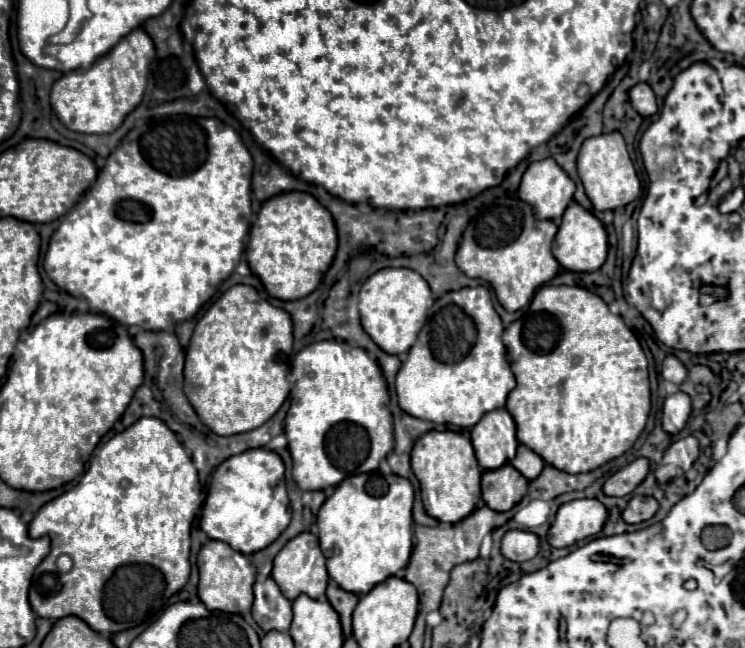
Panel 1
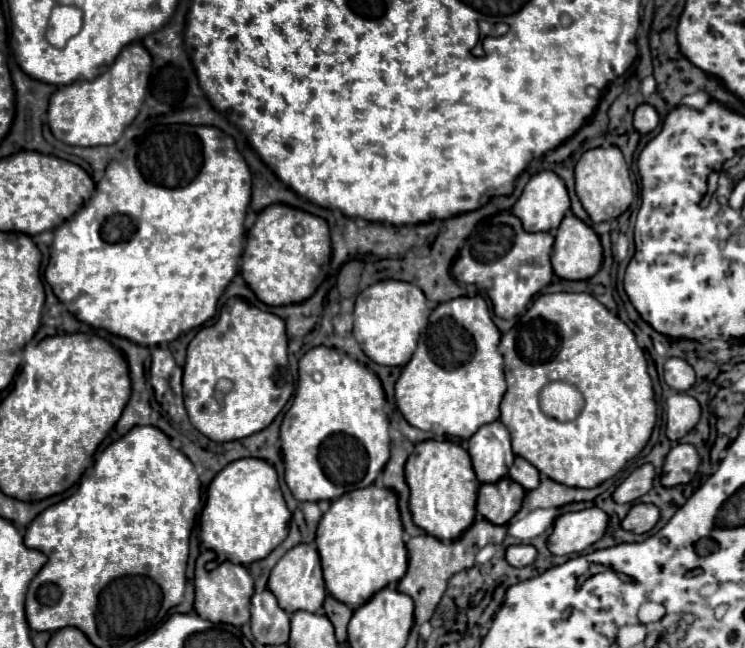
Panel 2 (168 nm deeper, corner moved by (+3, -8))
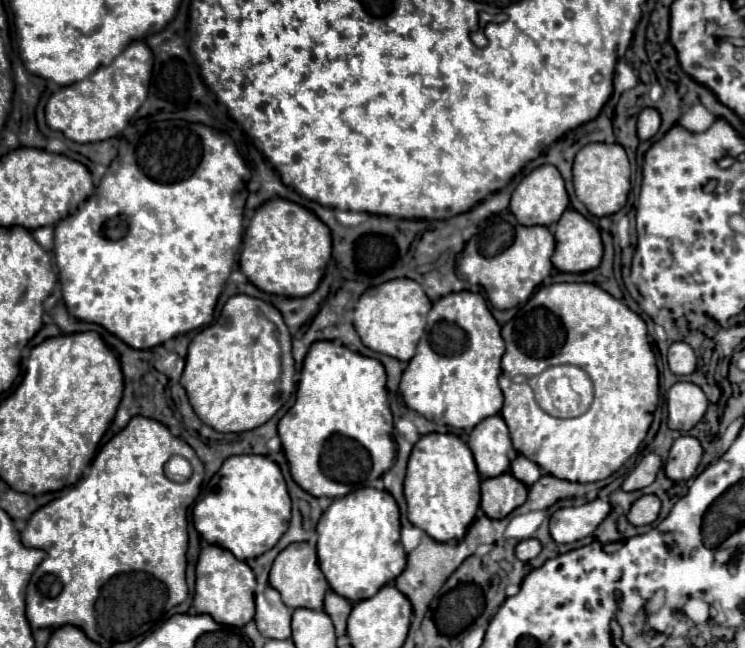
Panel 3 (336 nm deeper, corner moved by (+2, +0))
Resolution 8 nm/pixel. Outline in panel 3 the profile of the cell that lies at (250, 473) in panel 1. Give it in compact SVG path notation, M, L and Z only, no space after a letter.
M234 455L210 479L206 495L192 507L196 531L212 545L224 547L240 561L256 559L272 549L288 529L290 495L280 467L262 455Z

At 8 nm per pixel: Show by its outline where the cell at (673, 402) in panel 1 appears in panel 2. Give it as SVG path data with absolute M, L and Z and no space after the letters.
M675 393L667 399L667 437L671 441L679 441L687 431L695 427L699 421L701 407L699 403L685 395L685 393Z

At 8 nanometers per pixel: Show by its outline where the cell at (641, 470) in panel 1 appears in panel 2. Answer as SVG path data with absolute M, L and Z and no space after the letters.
M651 463L641 465L639 469L635 469L613 493L613 501L615 503L631 503L635 499L639 499L641 495L645 495L651 485L653 485L653 477L655 477L655 469Z

